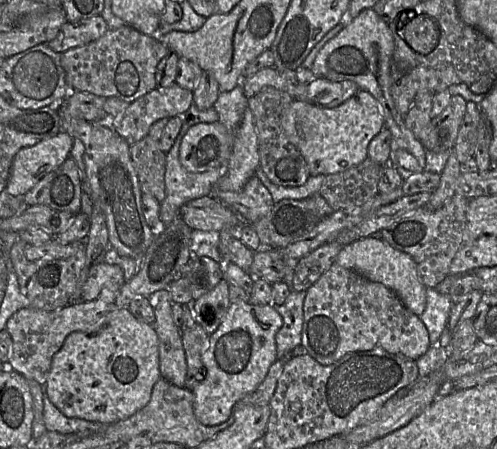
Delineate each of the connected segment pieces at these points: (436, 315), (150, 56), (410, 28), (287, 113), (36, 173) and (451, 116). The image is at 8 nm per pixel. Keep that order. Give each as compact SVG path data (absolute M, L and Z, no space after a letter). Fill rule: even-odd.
M426 288L426 307L419 317L427 328L431 344L437 344L445 330L452 304L448 294Z
M123 26L108 30L101 38L87 45L66 51L61 54L60 61L70 91L104 98L115 97L130 104L156 89L157 66L170 53L169 48L159 40L130 26Z
M416 15L405 26L403 39L417 53L427 55L432 52L439 40L439 26L428 15Z
M358 90L334 108L294 100L282 112L282 129L288 140L301 152L312 176L336 174L362 163L368 157L370 141L384 127L380 104L365 90Z
M61 131L56 136L42 140L34 146L22 148L14 157L5 190L13 196L23 197L46 174L57 169L70 157L72 146L73 138Z
M460 95L451 97L441 114L431 119L420 133L419 141L433 152L452 151L466 111L467 101Z

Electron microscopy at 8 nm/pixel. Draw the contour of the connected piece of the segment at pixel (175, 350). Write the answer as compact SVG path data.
M169 288L159 290L149 296L154 307L155 329L159 339L160 375L173 385L185 388L187 363L182 343L182 333L172 316L173 301Z

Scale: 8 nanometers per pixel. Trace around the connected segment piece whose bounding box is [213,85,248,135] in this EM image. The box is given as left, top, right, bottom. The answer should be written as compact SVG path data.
M237 85L233 90L220 92L213 108L219 115L219 120L229 132L235 132L242 120L243 113L248 106L248 98L242 86Z

